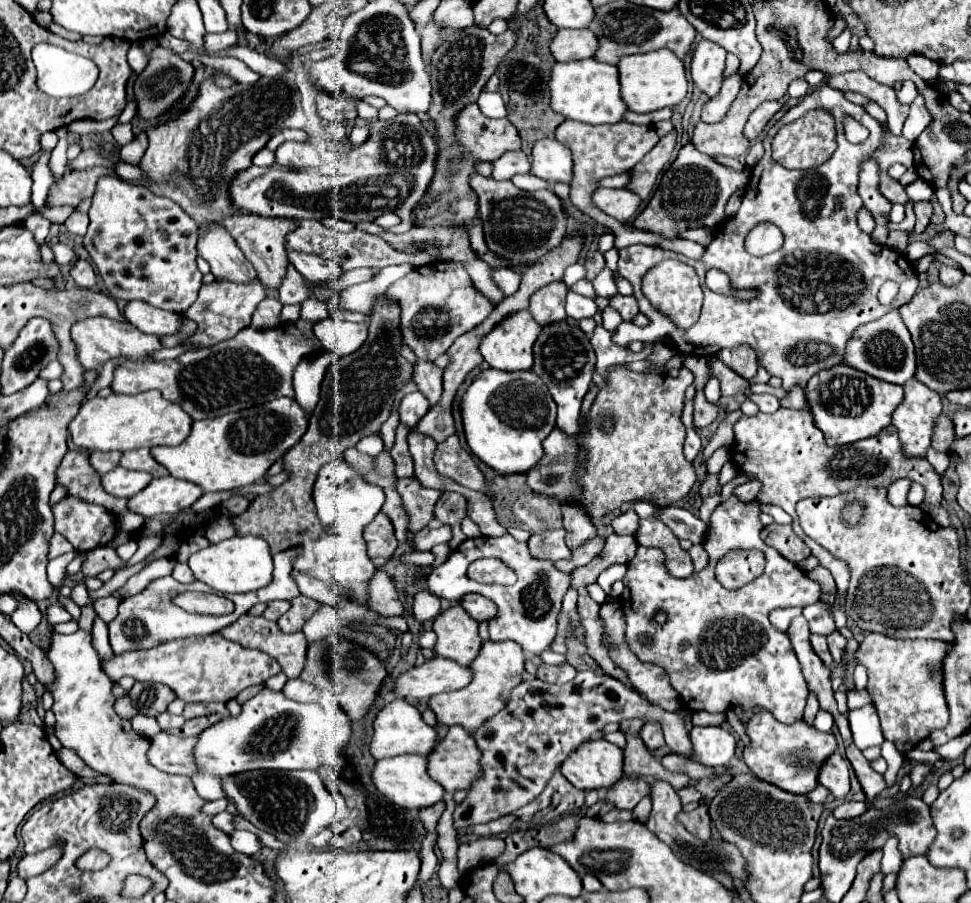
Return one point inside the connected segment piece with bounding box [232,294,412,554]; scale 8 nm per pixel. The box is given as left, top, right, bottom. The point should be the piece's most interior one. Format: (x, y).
(358, 391)

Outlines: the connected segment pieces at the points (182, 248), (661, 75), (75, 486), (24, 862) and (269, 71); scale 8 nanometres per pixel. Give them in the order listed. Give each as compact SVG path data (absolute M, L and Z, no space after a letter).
M100 178L96 192L92 196L90 226L84 234L84 248L92 258L94 268L104 280L104 286L112 298L144 300L156 308L184 314L188 306L196 300L202 286L202 272L196 266L196 222L170 198L154 196L148 188L132 186L118 178Z
M654 50L638 56L622 56L618 62L620 70L620 96L628 110L646 114L666 106L676 106L688 92L688 80L684 64L670 50Z
M66 452L56 470L56 484L64 486L66 494L74 494L88 504L104 506L114 514L126 510L126 498L116 498L102 490L100 474L88 464L86 452Z
M50 846L50 850L38 852L34 856L24 856L18 864L18 876L28 880L28 878L52 868L52 864L58 862L58 858L62 858L62 846Z
M234 46L230 50L222 50L222 52L218 52L218 56L240 58L242 62L246 62L260 76L280 76L286 70L292 70L292 66L286 66L284 62L278 62L276 58L270 58L266 54L260 54L260 52L250 50L250 48L240 48L240 46Z

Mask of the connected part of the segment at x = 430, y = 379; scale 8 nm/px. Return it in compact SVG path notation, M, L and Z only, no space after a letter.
M416 360L416 364L414 364L414 382L416 382L418 390L428 398L430 406L434 406L440 400L442 374L444 374L444 370L438 368L430 360Z

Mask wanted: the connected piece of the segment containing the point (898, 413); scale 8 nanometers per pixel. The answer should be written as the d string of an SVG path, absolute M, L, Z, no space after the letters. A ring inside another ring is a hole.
M912 378L904 384L904 400L892 414L892 424L898 428L906 454L926 456L930 446L932 426L942 412L940 396L924 382Z

